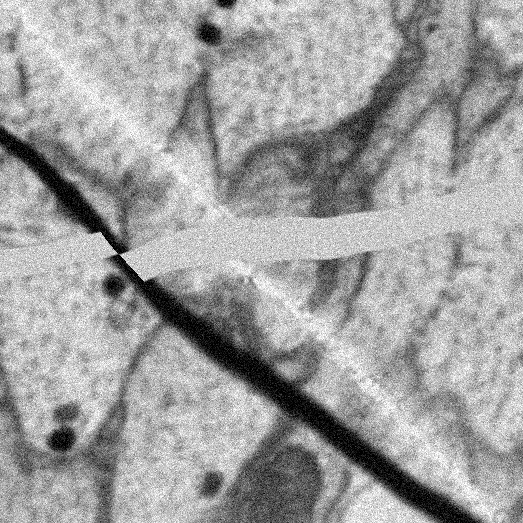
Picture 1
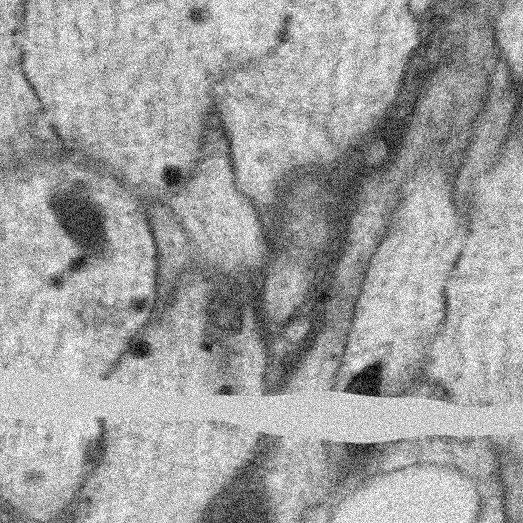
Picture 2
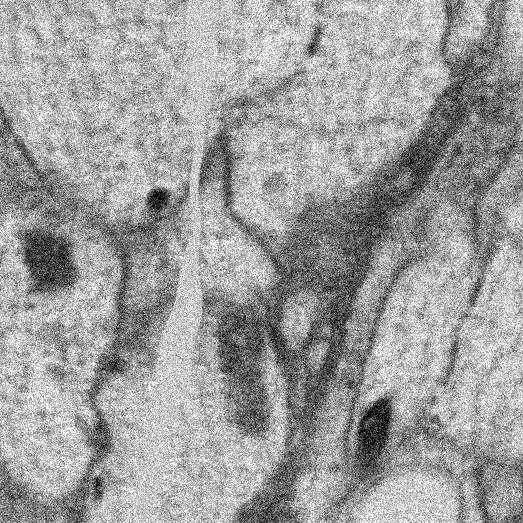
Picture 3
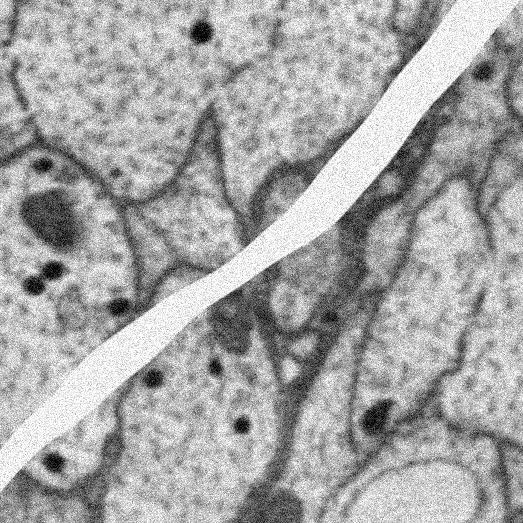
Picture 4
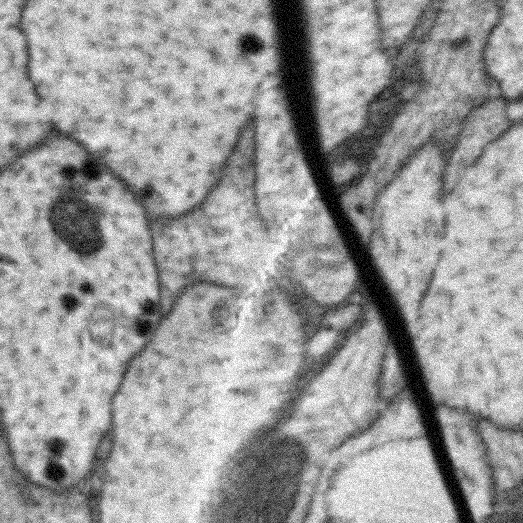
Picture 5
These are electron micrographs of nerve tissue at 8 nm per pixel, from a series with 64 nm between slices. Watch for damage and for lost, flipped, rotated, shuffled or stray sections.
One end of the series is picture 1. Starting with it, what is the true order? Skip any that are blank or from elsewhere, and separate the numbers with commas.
1, 5, 4, 2, 3

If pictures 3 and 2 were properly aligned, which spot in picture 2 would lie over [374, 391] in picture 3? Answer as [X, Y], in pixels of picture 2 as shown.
[360, 359]

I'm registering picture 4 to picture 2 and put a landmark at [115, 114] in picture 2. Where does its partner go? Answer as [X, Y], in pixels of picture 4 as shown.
[103, 127]

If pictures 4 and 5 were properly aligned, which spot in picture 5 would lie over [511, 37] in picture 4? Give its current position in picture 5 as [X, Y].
[490, 5]

